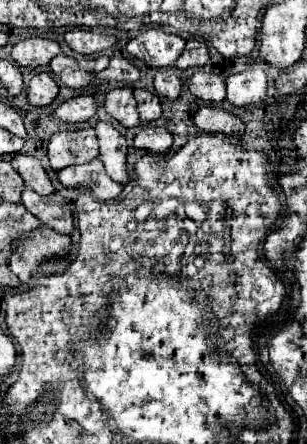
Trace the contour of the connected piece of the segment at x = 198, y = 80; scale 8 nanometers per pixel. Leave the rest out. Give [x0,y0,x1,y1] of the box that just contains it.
[189,71,225,101]

